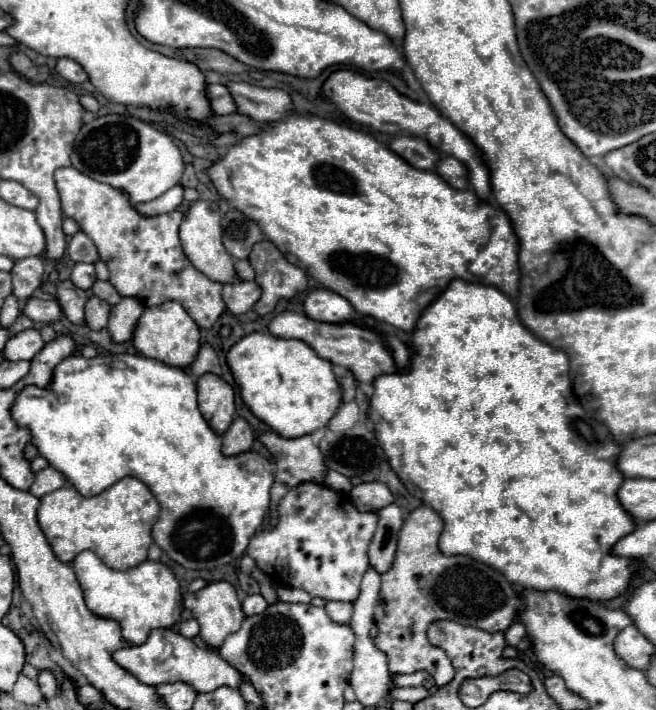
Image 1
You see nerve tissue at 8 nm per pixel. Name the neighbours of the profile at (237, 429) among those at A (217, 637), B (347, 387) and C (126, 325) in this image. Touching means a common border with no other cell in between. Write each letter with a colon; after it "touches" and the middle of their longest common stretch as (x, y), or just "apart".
A: apart
B: apart
C: apart

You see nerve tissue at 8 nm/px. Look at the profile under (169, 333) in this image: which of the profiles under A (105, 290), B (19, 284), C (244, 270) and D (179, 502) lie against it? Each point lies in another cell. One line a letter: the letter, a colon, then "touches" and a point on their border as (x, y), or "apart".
A: apart
B: apart
C: apart
D: touches (160, 361)

